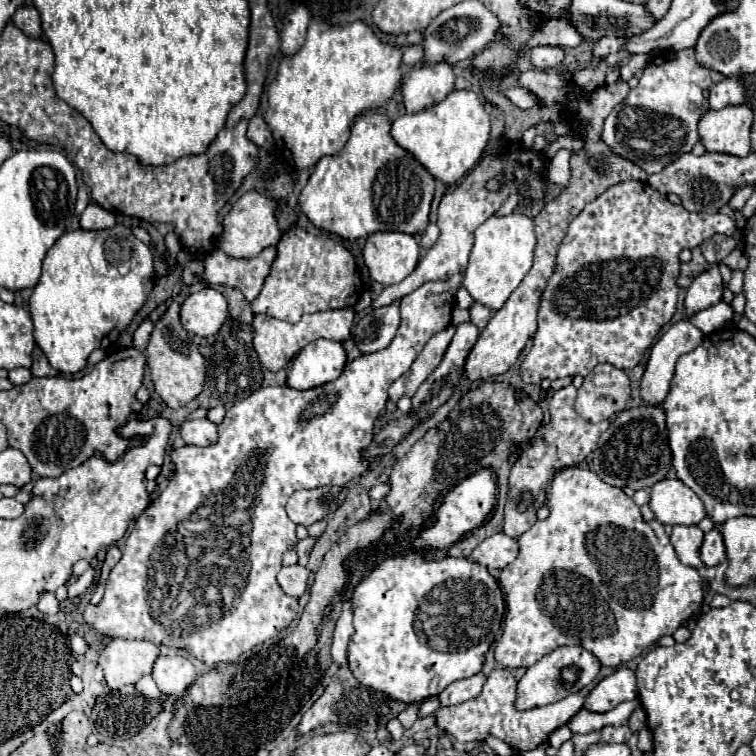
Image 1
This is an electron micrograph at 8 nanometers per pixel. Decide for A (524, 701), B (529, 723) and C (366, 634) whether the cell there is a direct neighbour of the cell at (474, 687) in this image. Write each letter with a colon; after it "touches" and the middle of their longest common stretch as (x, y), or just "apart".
A: apart
B: touches (469, 698)
C: touches (459, 680)

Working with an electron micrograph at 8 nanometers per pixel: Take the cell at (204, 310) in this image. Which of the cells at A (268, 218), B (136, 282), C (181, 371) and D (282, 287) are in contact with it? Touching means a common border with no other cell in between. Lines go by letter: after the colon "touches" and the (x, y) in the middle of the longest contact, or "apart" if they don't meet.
A: apart
B: apart
C: touches (186, 329)
D: apart

